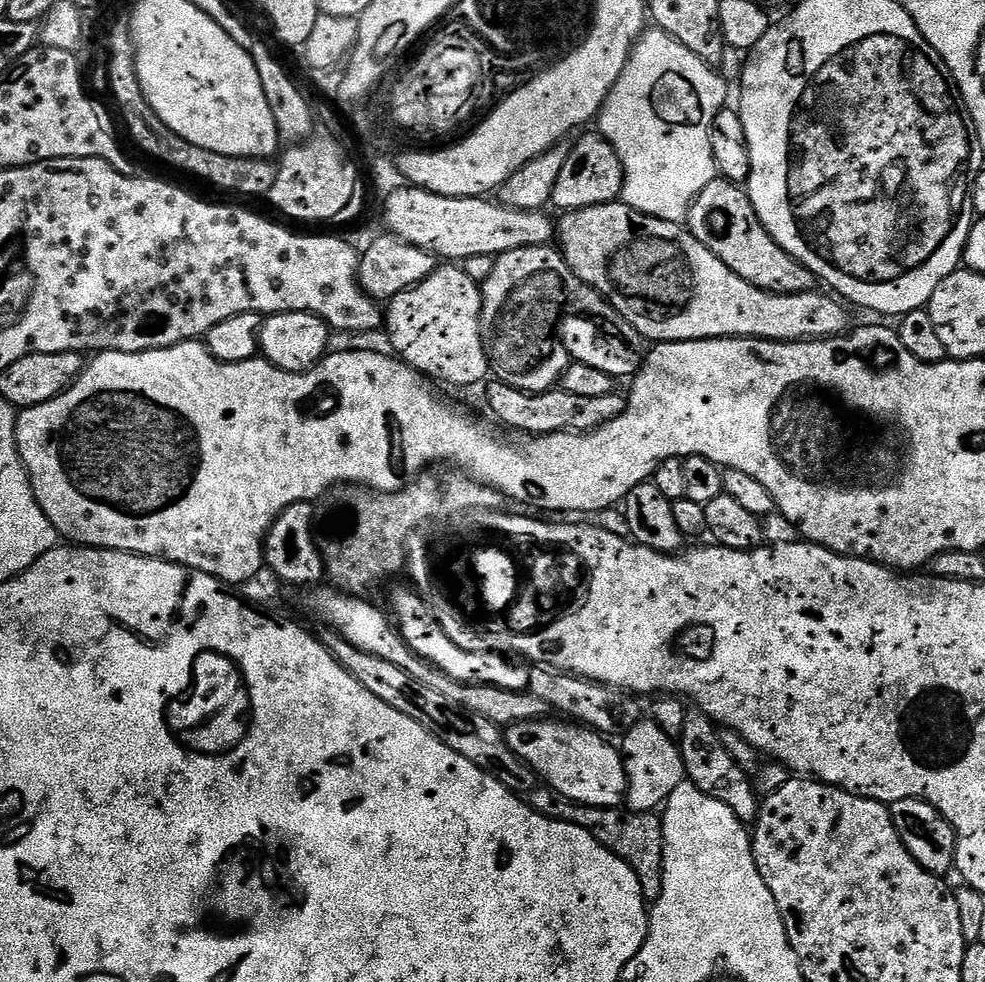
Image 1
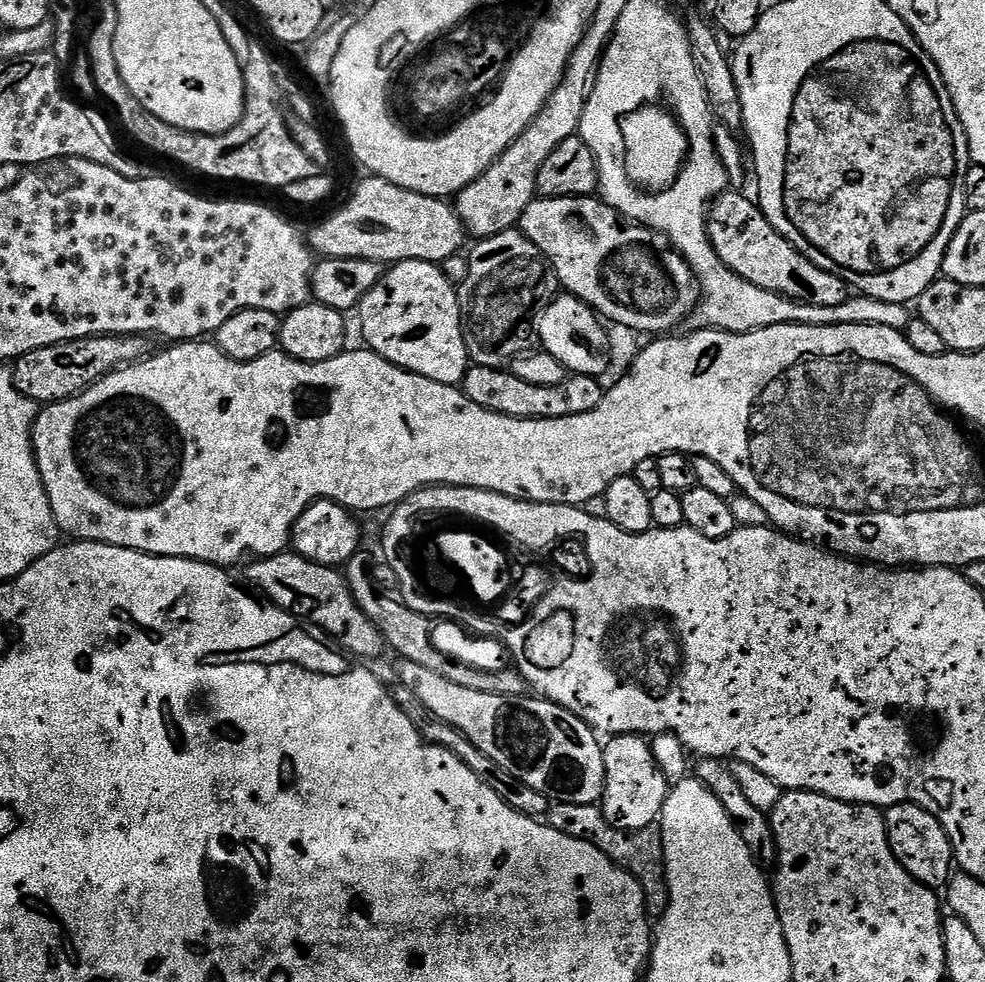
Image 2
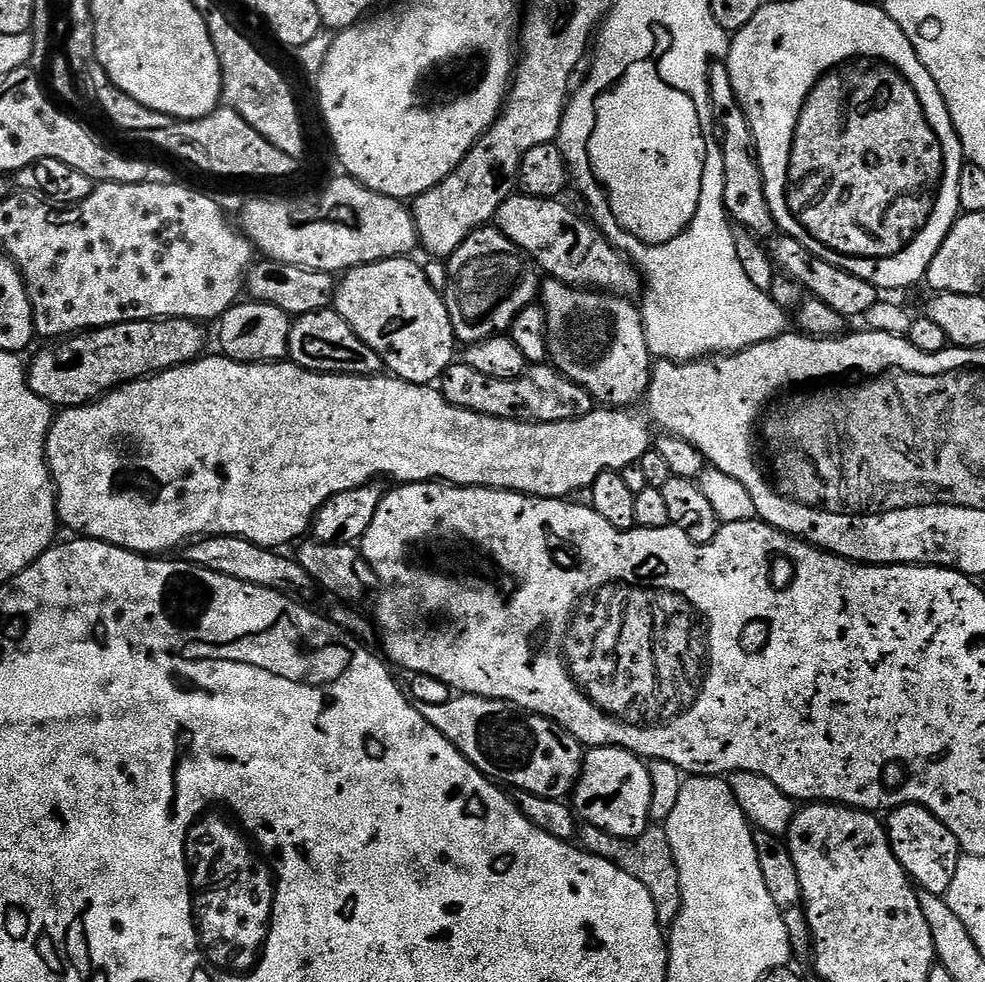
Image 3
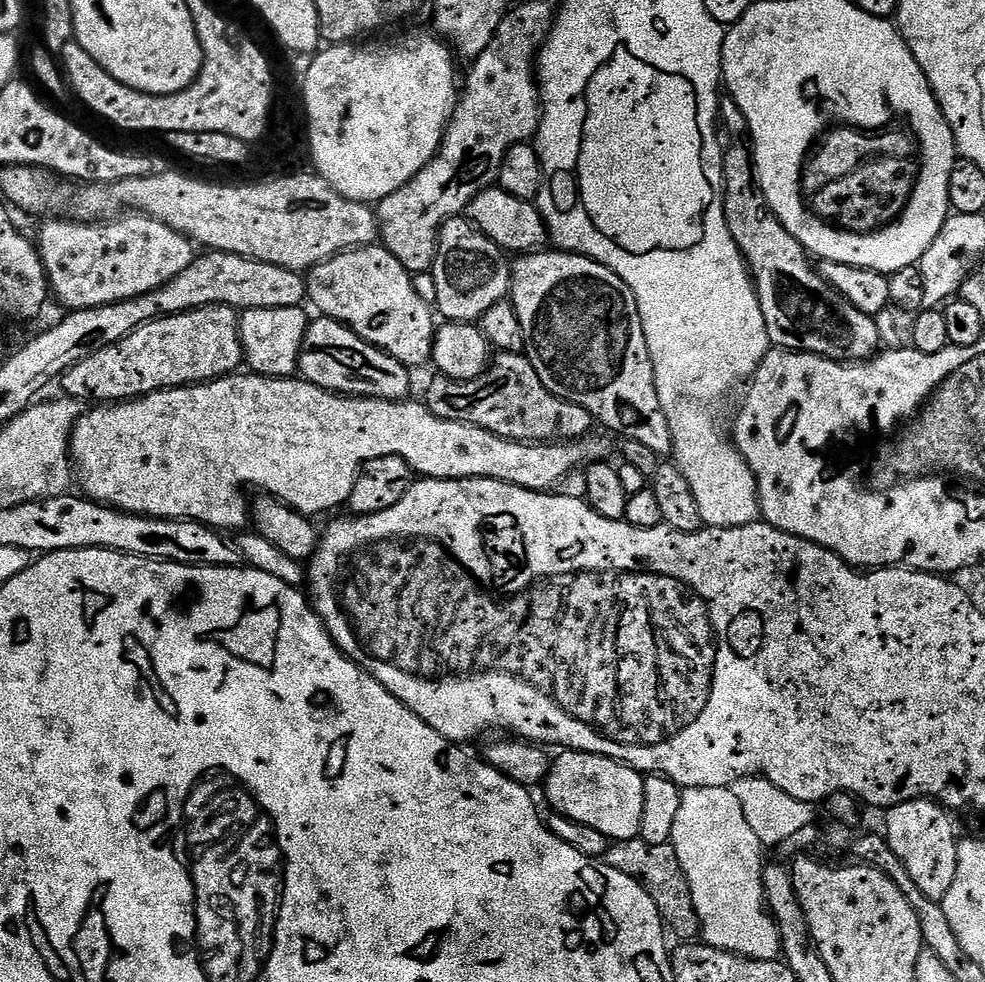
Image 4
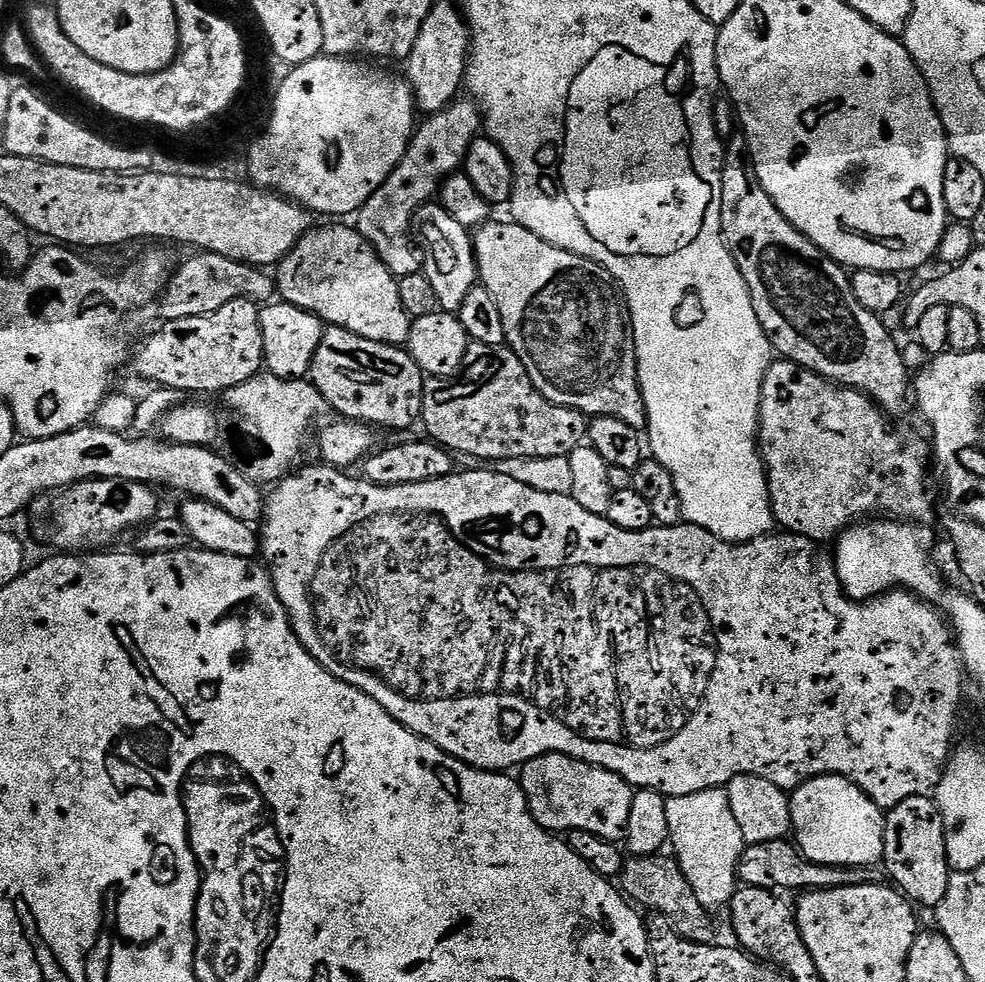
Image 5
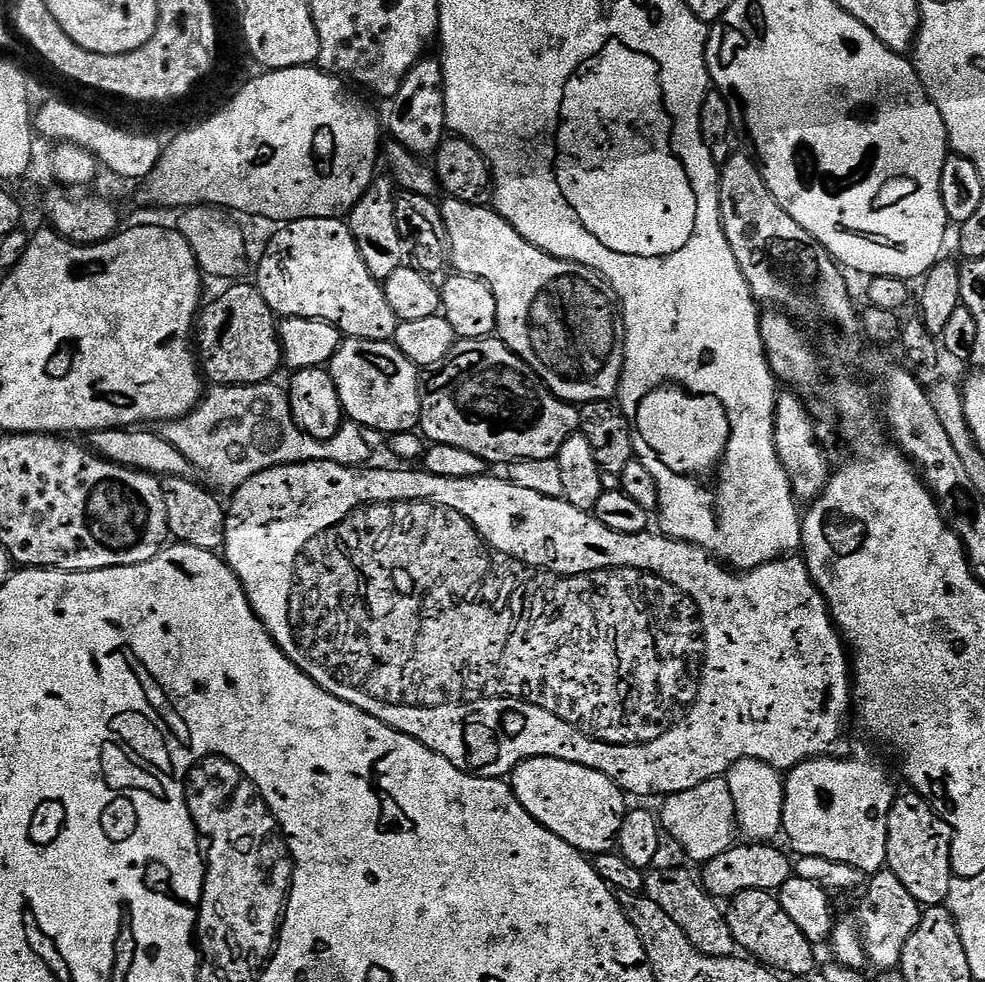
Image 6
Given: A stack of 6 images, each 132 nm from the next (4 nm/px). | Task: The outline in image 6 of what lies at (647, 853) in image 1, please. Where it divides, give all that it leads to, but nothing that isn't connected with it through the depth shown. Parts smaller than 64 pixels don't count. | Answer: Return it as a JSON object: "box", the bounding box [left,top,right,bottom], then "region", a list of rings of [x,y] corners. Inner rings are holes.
{"box":[643,867,738,958],"region":[[[687,867],[674,870],[652,868],[644,877],[643,895],[654,902],[654,906],[666,910],[666,914],[678,922],[682,934],[686,934],[688,941],[702,954],[714,958],[737,955],[738,947],[727,926],[725,909],[708,894],[701,881],[695,875],[692,877],[688,871]]]}

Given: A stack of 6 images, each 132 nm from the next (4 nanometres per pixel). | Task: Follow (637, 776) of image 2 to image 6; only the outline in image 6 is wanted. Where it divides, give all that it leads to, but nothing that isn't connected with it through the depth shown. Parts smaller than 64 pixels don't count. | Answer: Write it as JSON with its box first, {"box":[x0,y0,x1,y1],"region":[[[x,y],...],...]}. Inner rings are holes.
{"box":[510,756,626,854],"region":[[[532,756],[510,773],[512,793],[546,830],[558,834],[562,842],[585,854],[611,852],[616,848],[626,811],[625,793],[598,770],[566,762],[562,758]]]}

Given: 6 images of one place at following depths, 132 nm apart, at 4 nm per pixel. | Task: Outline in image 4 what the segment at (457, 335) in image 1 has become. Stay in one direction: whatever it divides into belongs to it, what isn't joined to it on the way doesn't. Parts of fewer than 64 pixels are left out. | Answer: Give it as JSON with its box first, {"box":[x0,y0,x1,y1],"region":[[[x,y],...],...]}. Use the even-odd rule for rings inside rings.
{"box":[306,246,438,370],"region":[[[383,246],[350,248],[310,269],[306,276],[306,296],[310,304],[312,300],[320,316],[328,316],[331,320],[344,324],[368,344],[373,344],[402,362],[405,368],[415,370],[419,364],[429,363],[430,345],[438,324],[437,321],[432,321],[433,305],[419,297],[413,277],[413,273],[407,272],[402,262],[398,262],[398,258],[394,258],[394,254],[390,254]]]}

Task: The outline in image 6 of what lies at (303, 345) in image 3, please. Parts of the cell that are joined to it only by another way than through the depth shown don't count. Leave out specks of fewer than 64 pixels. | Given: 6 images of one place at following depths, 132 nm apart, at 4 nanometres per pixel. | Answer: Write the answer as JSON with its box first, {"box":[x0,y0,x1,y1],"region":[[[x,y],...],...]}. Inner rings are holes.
{"box":[327,339,422,432],"region":[[[345,339],[334,354],[332,363],[327,365],[334,386],[338,390],[340,411],[345,417],[364,430],[373,428],[376,432],[411,432],[420,423],[420,389],[422,376],[416,365],[396,349],[395,343],[387,340],[353,340]]]}

